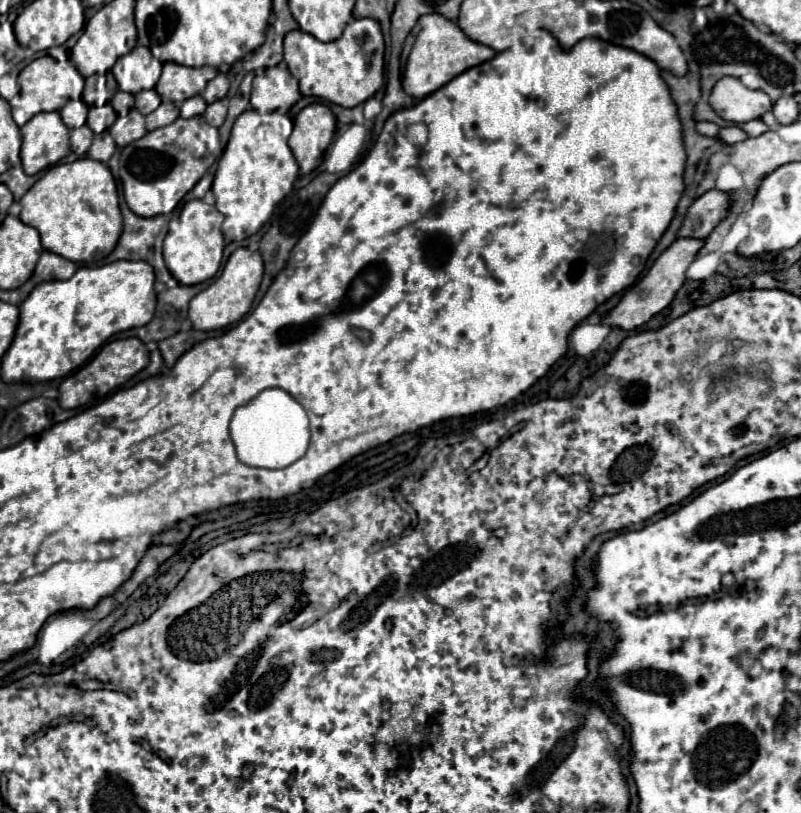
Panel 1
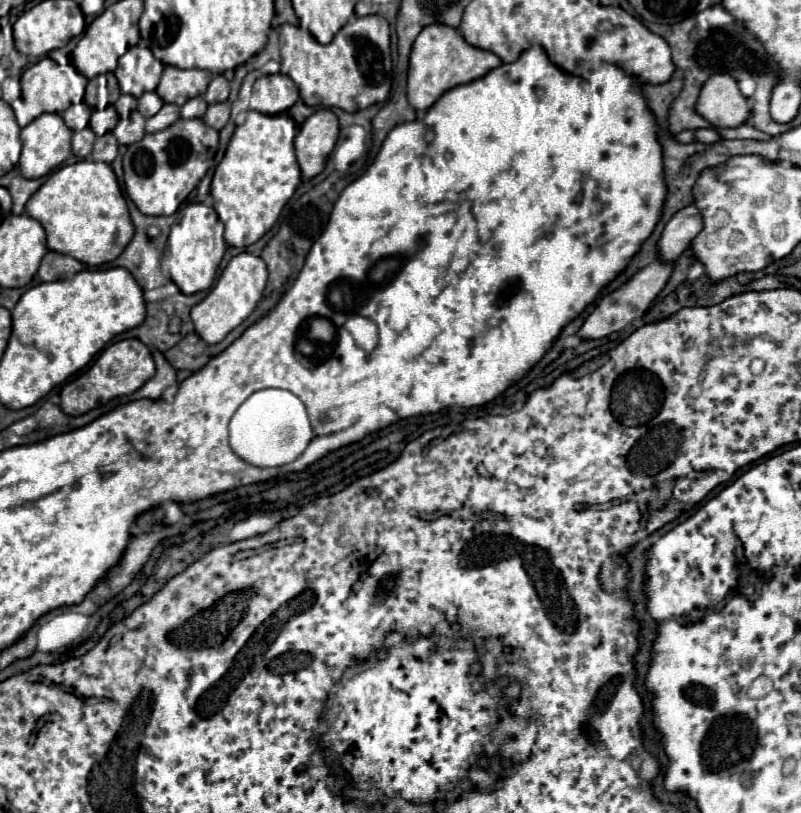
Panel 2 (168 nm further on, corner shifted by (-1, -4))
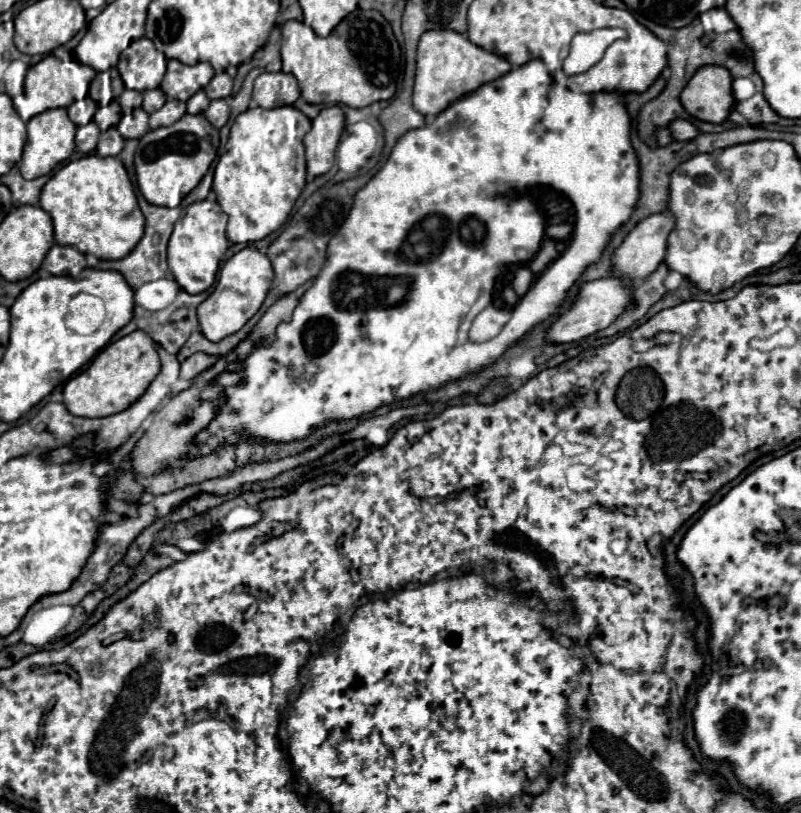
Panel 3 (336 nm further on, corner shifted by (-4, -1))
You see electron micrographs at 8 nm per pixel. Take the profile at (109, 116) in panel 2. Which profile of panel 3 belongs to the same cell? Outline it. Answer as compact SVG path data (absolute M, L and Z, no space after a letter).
M111 101L107 107L99 107L93 121L99 125L101 131L107 131L109 127L115 127L121 119L121 107L117 101Z

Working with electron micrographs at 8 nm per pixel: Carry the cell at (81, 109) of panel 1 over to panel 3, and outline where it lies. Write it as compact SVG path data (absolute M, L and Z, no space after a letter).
M87 95L84 99L73 102L67 111L69 111L69 119L75 125L87 125L97 111L97 103Z

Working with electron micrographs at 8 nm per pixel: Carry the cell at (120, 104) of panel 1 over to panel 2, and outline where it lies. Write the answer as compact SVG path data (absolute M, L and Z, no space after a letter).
M120 96L118 102L116 102L116 110L120 114L120 118L128 118L130 112L136 110L136 98L134 96Z

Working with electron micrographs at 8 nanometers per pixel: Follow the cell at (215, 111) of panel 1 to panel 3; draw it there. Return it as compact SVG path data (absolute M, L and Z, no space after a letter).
M215 99L211 101L211 105L205 111L205 117L209 119L209 123L217 129L221 129L227 121L229 121L229 105L225 99Z

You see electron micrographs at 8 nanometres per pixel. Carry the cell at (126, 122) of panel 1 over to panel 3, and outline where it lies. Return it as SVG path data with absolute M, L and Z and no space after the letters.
M141 107L133 109L129 115L123 115L117 129L125 139L139 139L149 131L149 115Z

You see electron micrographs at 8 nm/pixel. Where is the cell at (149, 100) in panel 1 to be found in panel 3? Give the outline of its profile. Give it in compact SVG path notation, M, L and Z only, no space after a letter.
M151 89L143 93L143 109L147 113L153 113L165 105L165 93L161 89Z

